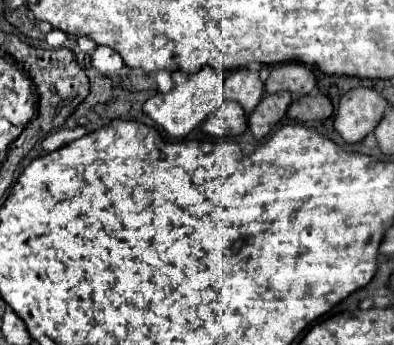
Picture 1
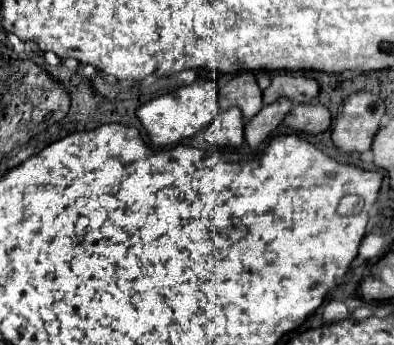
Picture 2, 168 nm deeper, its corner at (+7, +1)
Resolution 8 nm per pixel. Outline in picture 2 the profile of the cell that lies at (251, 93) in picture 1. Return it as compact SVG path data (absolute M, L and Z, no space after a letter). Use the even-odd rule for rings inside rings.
M251 73L239 75L221 89L217 89L217 101L221 111L229 107L239 107L245 119L251 119L263 107L261 89Z

